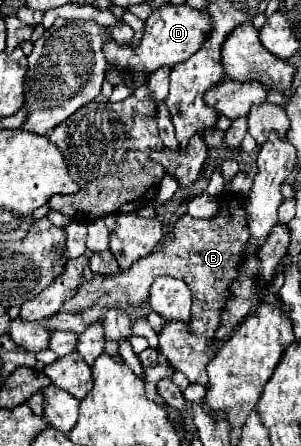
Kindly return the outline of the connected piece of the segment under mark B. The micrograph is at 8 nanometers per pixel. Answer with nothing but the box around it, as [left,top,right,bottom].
[43,194,249,336]

